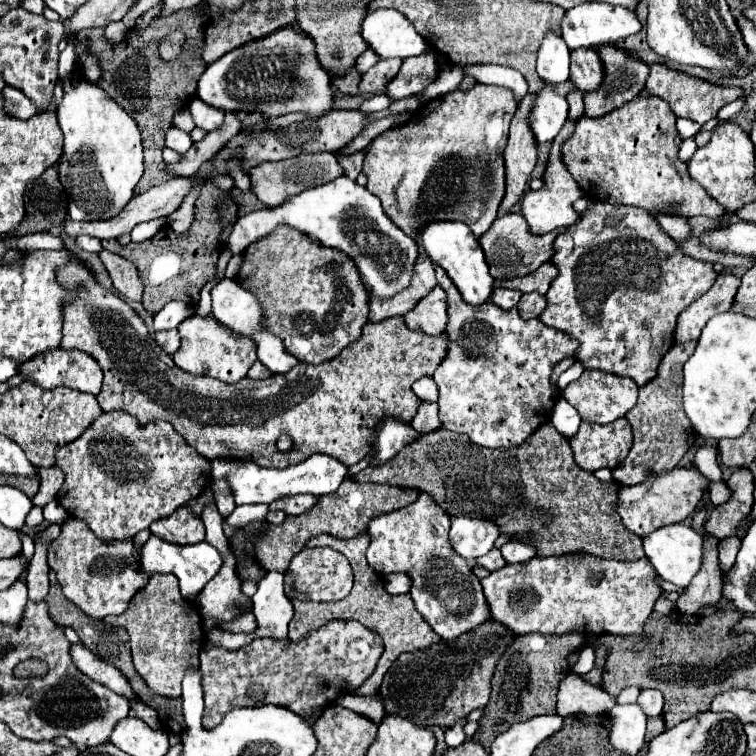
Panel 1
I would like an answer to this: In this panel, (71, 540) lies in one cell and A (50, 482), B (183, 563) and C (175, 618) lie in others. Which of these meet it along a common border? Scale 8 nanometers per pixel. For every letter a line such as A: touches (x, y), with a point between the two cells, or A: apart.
A: apart
B: touches (140, 564)
C: touches (129, 601)

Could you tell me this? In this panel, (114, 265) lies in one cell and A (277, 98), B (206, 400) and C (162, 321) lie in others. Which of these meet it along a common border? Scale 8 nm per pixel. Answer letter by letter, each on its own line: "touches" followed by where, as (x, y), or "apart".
A: apart
B: touches (124, 299)
C: apart

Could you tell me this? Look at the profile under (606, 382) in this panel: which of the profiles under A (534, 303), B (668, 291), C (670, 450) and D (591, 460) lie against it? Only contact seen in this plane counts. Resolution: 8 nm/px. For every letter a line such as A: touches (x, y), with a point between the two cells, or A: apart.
A: apart
B: touches (614, 374)
C: touches (635, 403)
D: touches (603, 423)

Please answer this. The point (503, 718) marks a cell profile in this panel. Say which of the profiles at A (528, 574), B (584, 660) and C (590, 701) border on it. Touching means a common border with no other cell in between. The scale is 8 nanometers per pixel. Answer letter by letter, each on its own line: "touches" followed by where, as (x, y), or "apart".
A: touches (553, 635)
B: touches (570, 655)
C: touches (558, 690)

